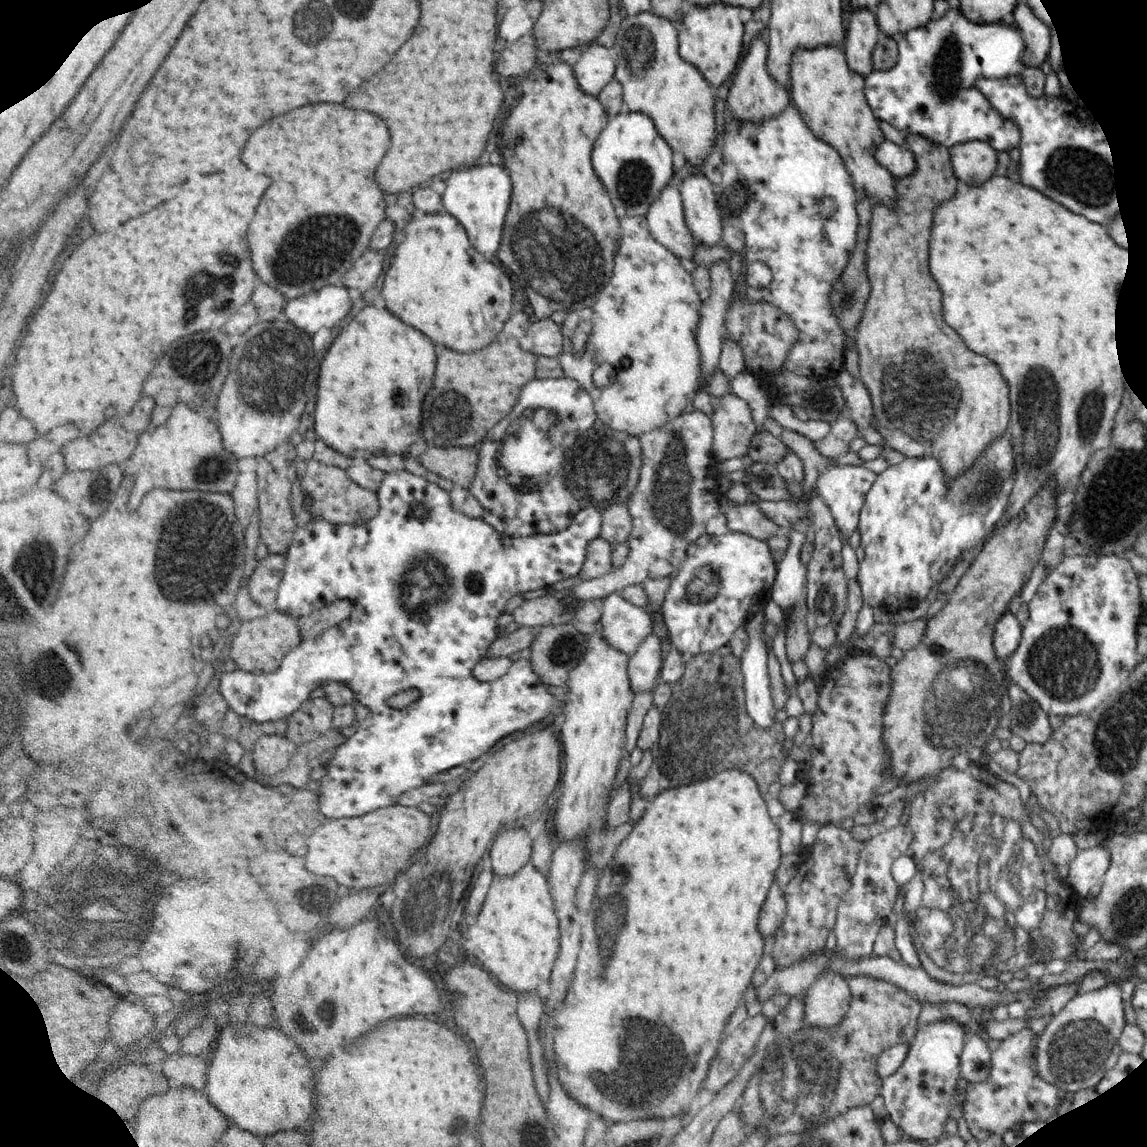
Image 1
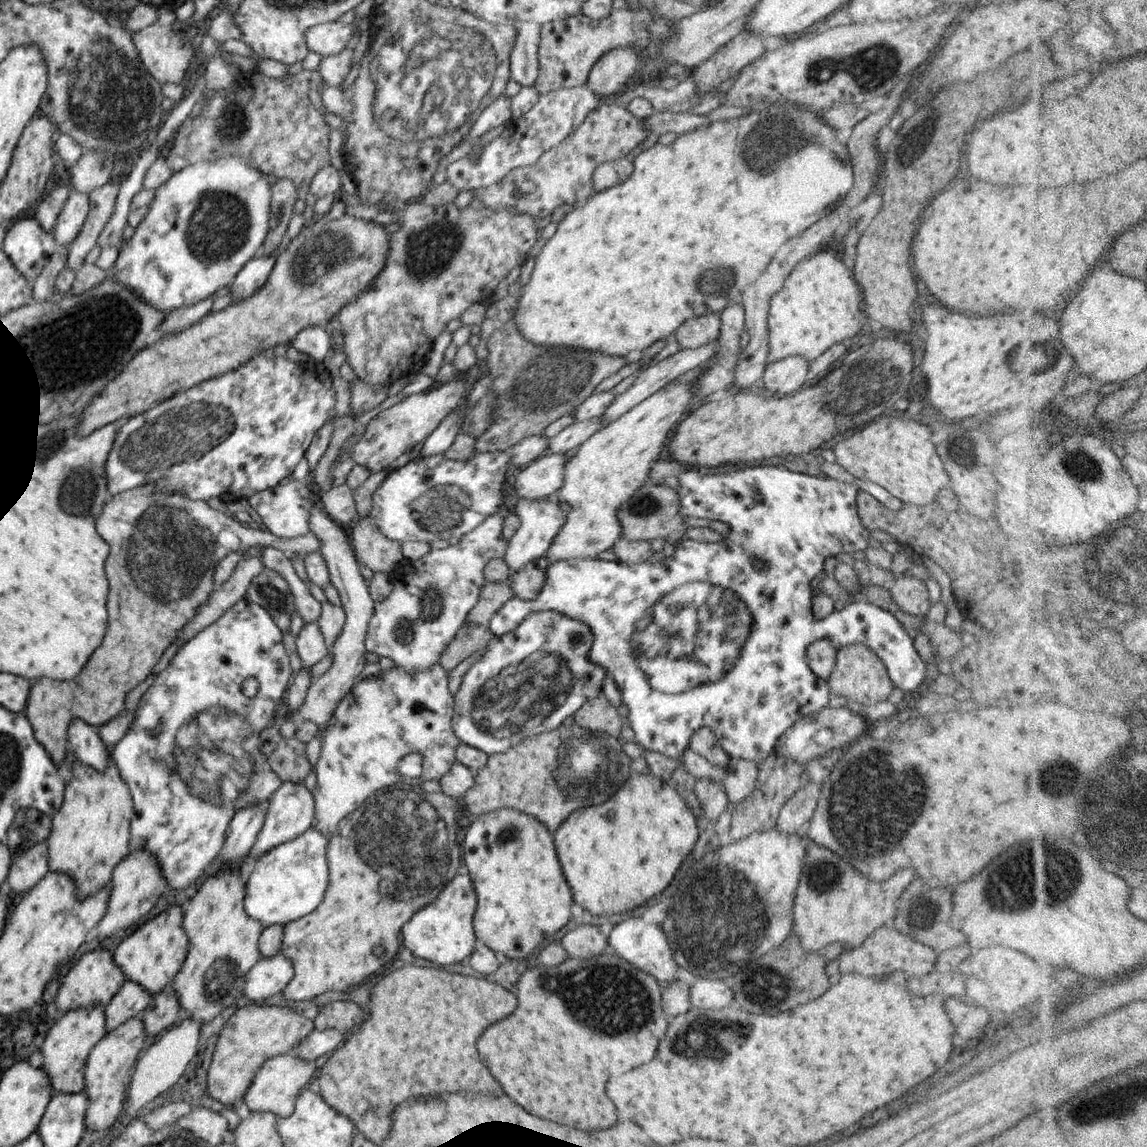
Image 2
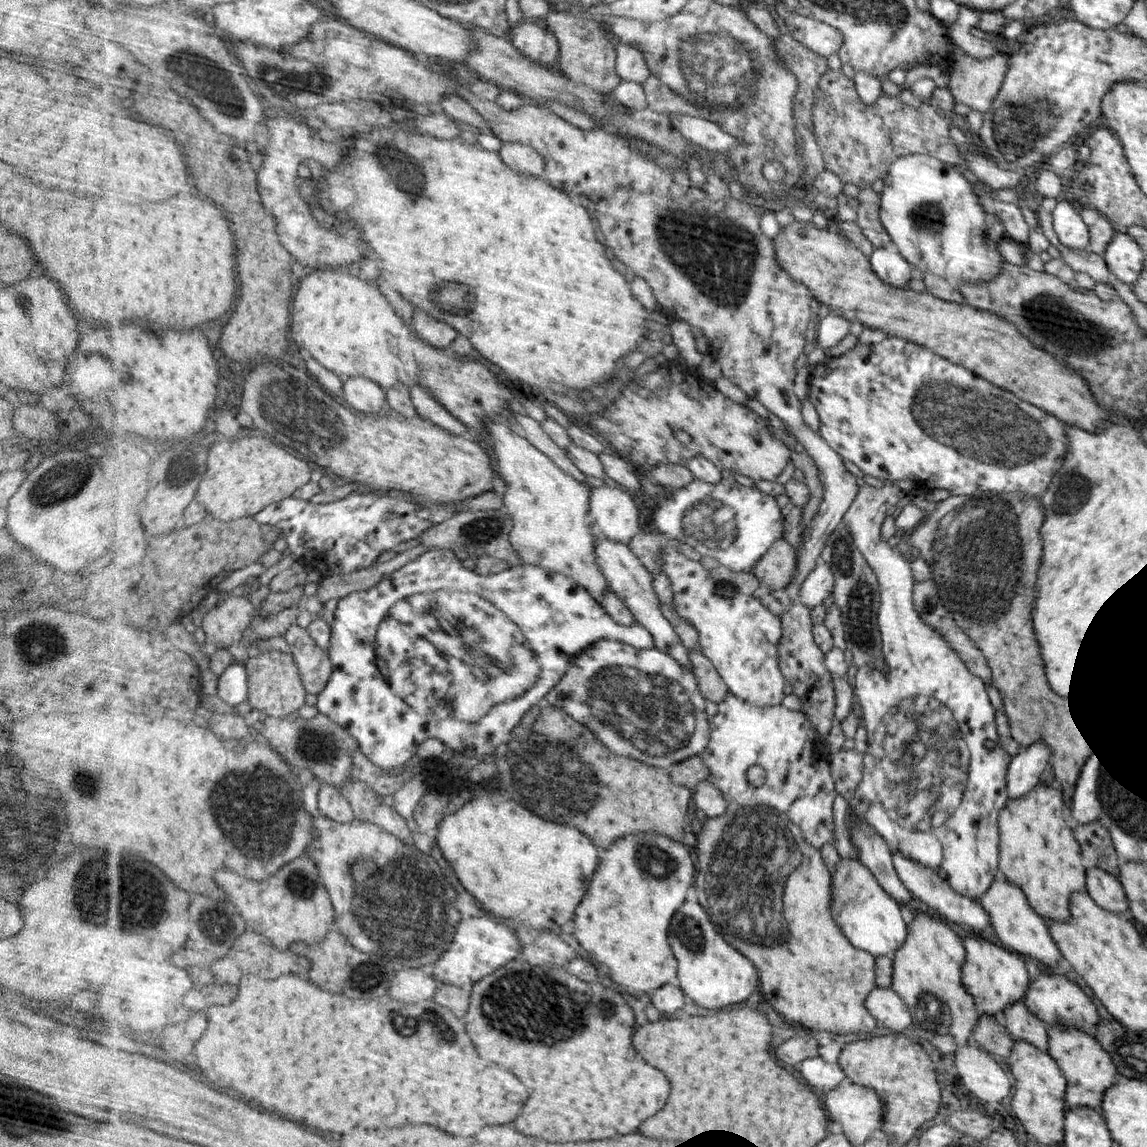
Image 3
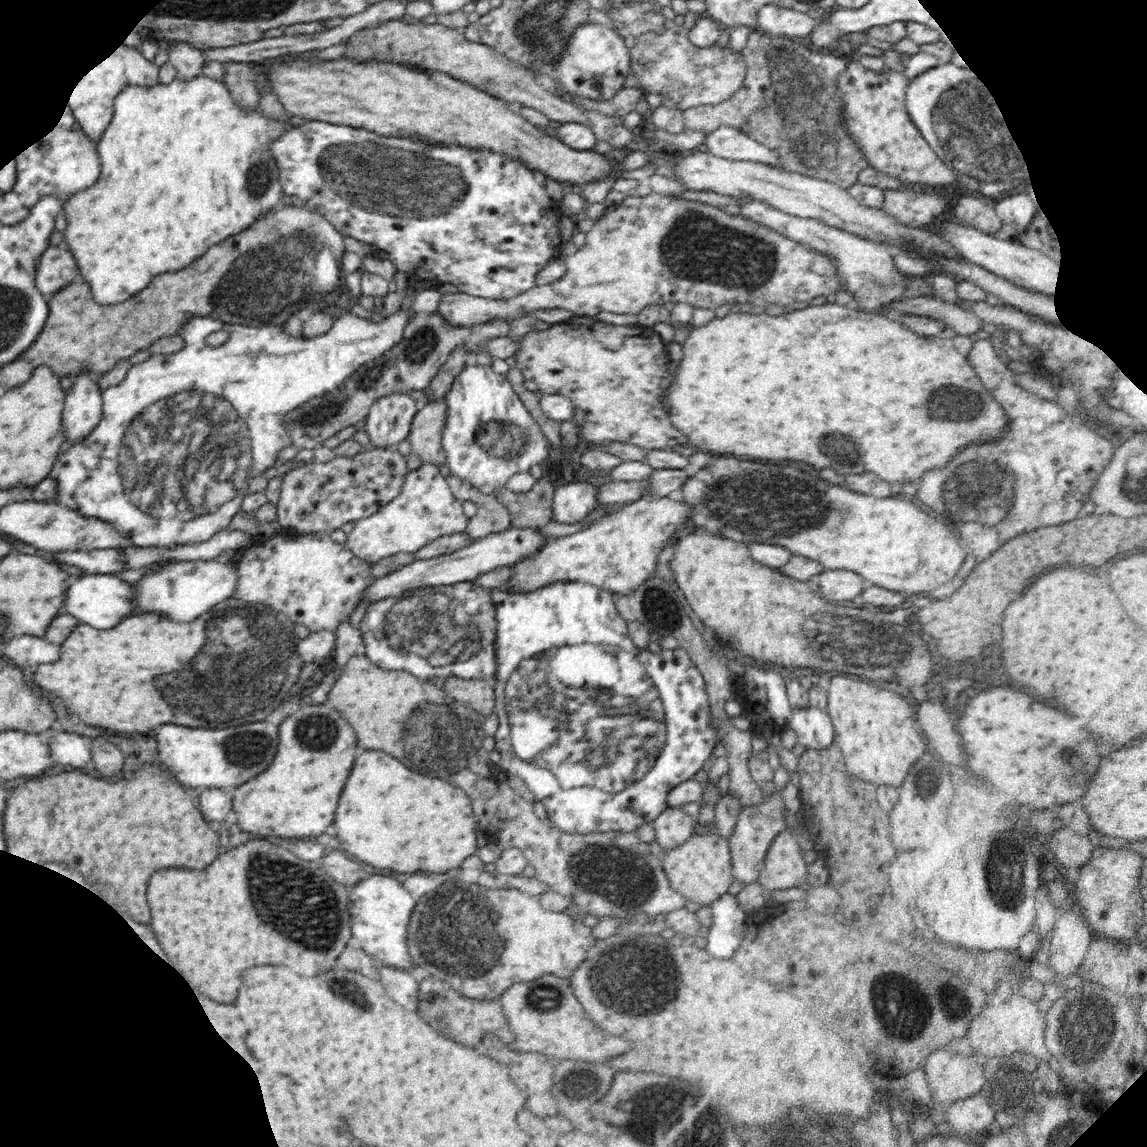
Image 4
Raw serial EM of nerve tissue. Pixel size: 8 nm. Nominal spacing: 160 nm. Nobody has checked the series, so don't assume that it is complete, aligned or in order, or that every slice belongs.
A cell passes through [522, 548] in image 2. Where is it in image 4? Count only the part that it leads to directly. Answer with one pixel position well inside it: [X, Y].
[510, 548]

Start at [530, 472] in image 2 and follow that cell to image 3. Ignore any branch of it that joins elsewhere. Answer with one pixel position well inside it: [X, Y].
[611, 511]

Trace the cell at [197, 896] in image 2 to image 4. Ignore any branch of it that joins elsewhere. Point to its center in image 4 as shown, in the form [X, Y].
[26, 594]

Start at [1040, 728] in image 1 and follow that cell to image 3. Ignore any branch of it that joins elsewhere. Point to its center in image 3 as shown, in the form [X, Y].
[869, 224]

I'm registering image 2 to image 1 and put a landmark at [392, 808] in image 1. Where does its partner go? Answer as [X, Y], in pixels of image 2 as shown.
[856, 470]

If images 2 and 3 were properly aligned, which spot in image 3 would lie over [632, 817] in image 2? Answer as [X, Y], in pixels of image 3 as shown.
[506, 821]

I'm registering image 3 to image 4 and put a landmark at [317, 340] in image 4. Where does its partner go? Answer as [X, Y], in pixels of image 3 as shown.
[916, 590]

